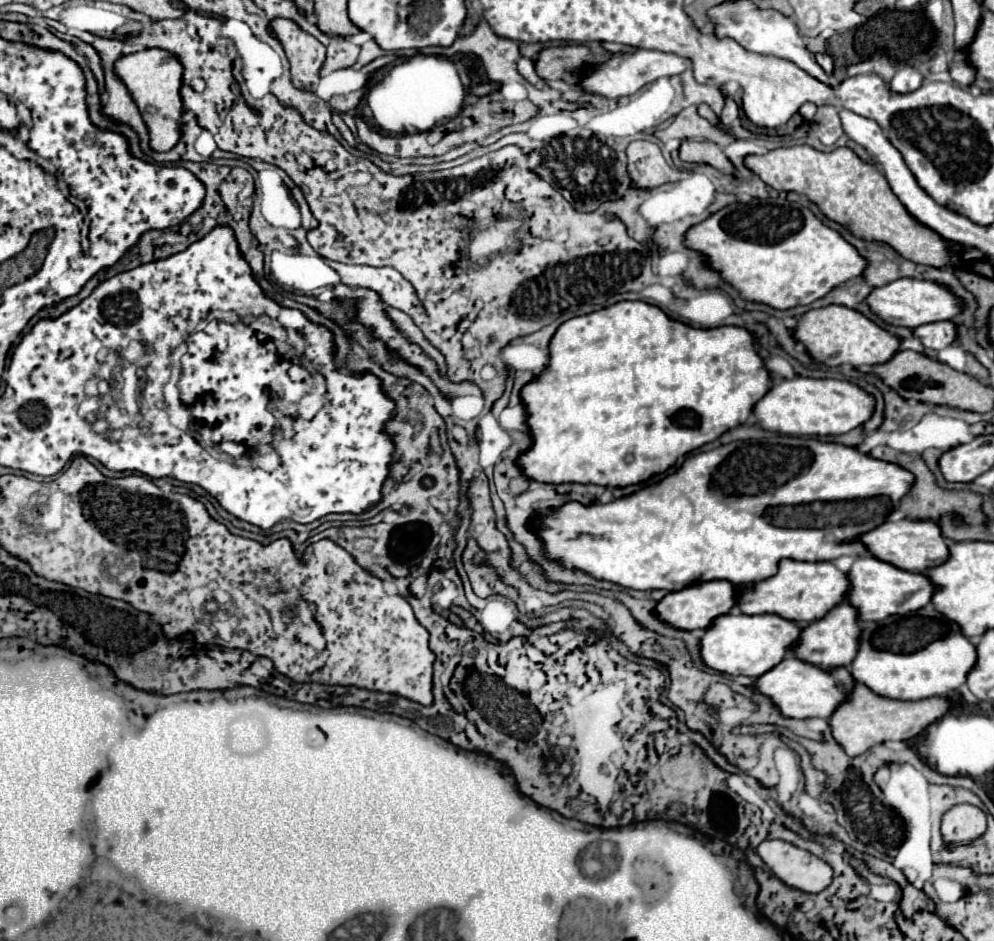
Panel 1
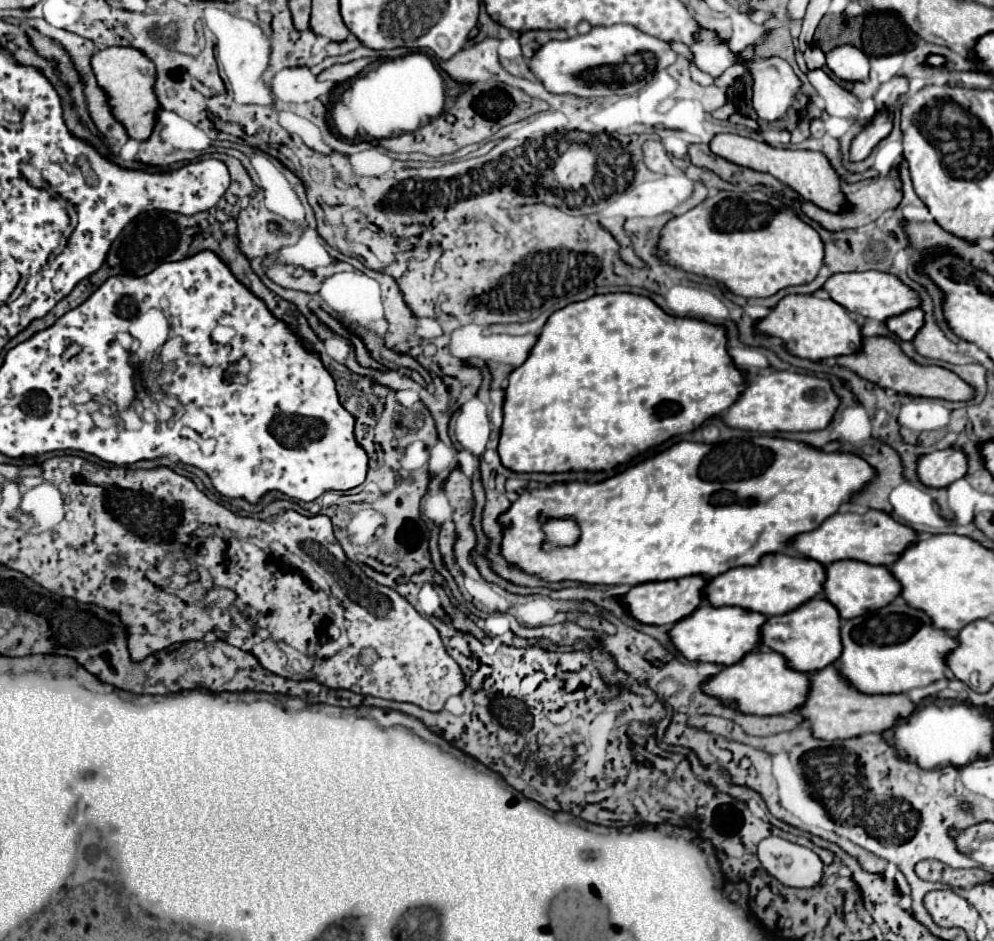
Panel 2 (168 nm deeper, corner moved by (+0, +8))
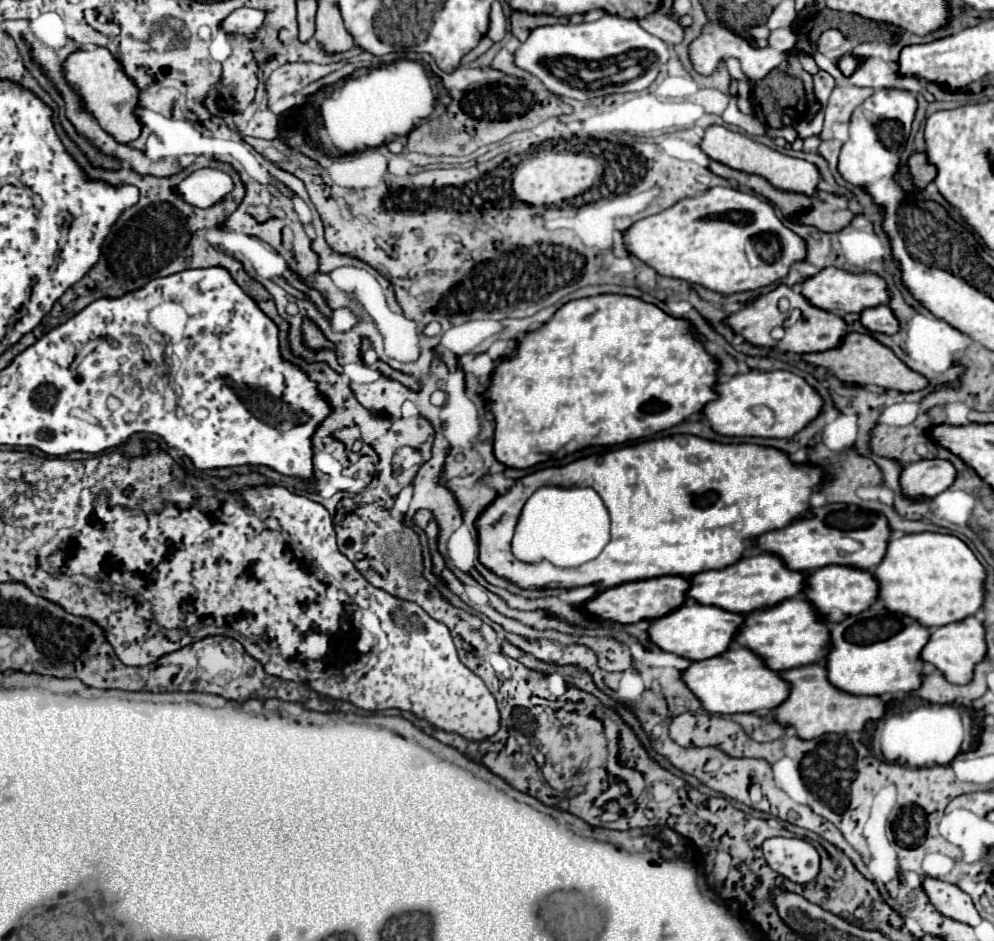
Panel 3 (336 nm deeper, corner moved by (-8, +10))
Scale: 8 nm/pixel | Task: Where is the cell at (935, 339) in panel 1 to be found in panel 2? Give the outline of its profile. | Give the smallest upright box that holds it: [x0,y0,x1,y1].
[884,308,924,340]

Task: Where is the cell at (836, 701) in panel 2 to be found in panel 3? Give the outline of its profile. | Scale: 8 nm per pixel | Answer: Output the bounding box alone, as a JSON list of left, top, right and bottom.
[774,662,886,740]

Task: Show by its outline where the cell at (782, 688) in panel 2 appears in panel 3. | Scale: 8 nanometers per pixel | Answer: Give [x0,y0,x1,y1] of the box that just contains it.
[682,646,788,714]

